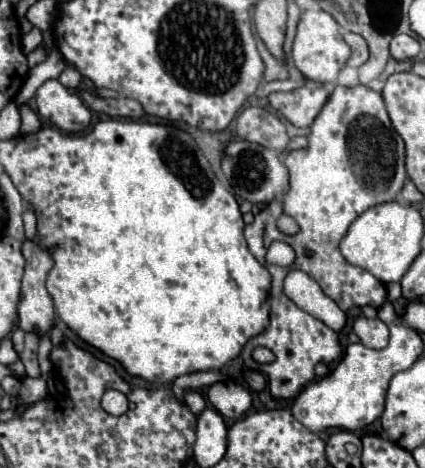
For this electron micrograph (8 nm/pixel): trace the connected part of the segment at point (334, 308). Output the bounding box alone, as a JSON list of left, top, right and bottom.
[283,270,345,332]

